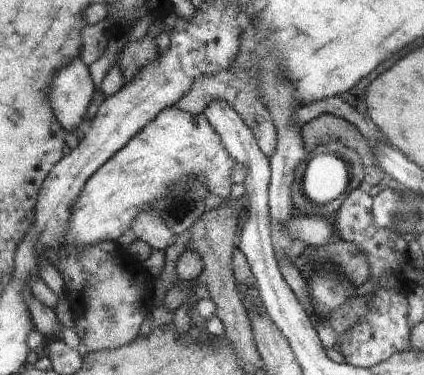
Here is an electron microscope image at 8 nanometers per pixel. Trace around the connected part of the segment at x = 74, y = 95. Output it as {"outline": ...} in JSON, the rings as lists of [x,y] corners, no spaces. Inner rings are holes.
{"outline":[[[81,58],[75,59],[55,77],[50,91],[51,103],[63,127],[77,131],[96,97],[97,88],[89,65]]]}

